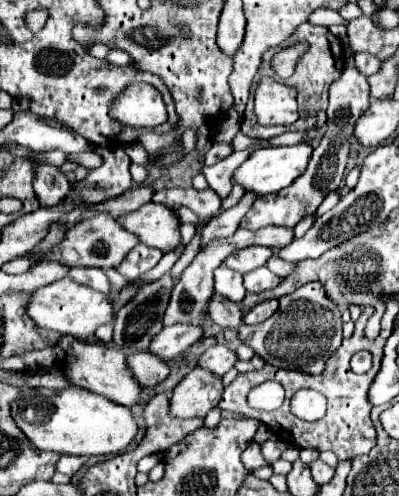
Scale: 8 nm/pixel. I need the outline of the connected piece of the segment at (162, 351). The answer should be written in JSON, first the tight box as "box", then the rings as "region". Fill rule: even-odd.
{"box":[151,325,203,361],"region":[[[169,325],[165,327],[157,337],[151,341],[151,353],[159,355],[165,361],[171,361],[179,353],[187,351],[193,343],[197,343],[203,337],[203,327],[197,325]]]}

